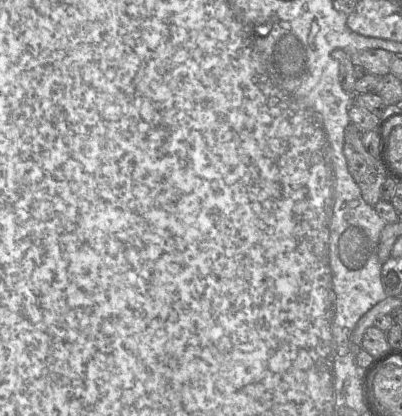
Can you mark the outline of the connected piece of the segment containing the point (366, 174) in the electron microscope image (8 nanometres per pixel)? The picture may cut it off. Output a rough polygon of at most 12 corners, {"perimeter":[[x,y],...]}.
{"perimeter":[[352,123],[344,132],[348,170],[363,199],[381,200],[386,175]]}

